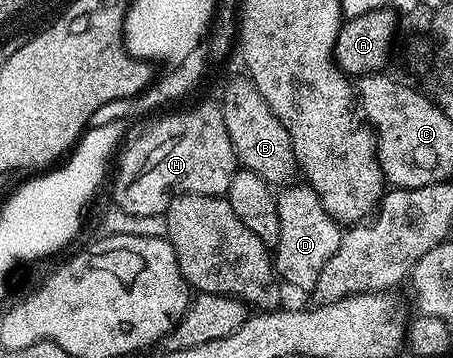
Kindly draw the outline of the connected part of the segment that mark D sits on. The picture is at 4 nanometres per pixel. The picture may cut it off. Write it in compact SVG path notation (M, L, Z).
M289 184L284 187L285 190L276 195L277 207L279 208L279 240L275 247L275 269L279 275L280 281L286 287L294 286L297 290L312 291L319 280L319 272L335 256L335 248L339 248L339 240L343 233L342 227L329 216L329 213L323 208L319 196L308 184Z

